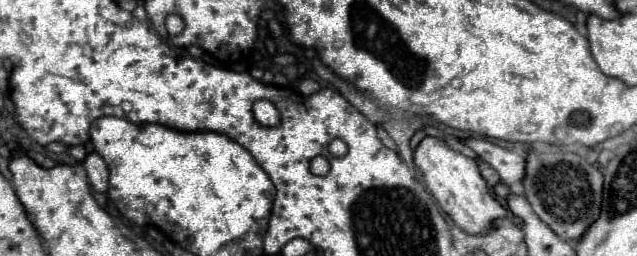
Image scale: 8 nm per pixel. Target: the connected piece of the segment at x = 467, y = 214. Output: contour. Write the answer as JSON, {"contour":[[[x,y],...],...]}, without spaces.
{"contour":[[[426,136],[426,138],[420,142],[420,146],[416,148],[416,152],[414,152],[414,162],[416,162],[416,166],[420,168],[420,172],[422,172],[422,176],[424,176],[424,182],[426,182],[428,192],[438,200],[440,208],[442,208],[442,210],[454,220],[454,224],[456,224],[458,228],[462,228],[464,232],[468,232],[468,234],[488,234],[488,232],[494,228],[494,220],[506,218],[508,208],[502,206],[502,204],[494,198],[492,188],[488,188],[486,180],[482,178],[482,174],[480,174],[480,170],[478,170],[478,164],[476,164],[472,158],[466,158],[466,156],[462,156],[460,152],[448,148],[446,142],[438,140],[438,138],[432,138],[432,136]]]}

